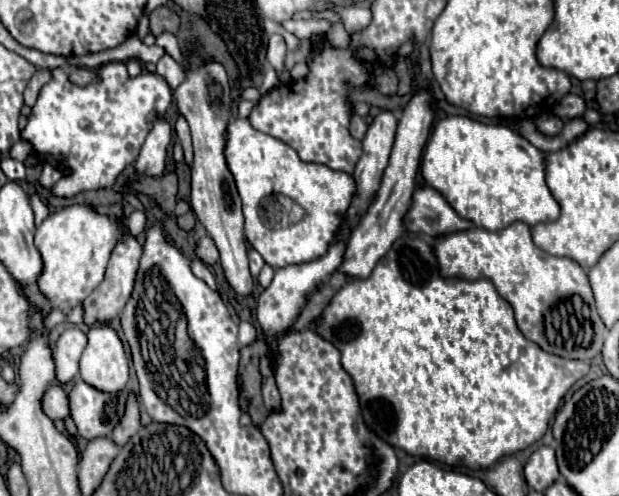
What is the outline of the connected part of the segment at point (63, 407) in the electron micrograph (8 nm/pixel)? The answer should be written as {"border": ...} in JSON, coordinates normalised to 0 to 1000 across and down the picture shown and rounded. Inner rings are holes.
{"border":[[[82,774],[79,786],[73,786],[69,806],[66,806],[69,831],[86,847],[86,843],[105,843],[111,839],[111,806],[108,790],[95,774]]]}

